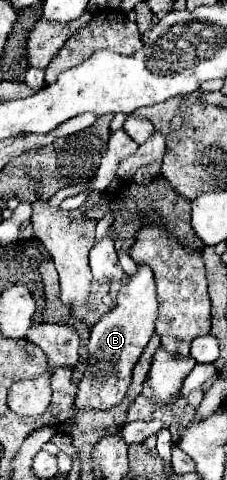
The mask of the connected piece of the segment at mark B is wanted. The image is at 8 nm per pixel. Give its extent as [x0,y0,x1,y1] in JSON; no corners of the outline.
[75,265,157,415]

